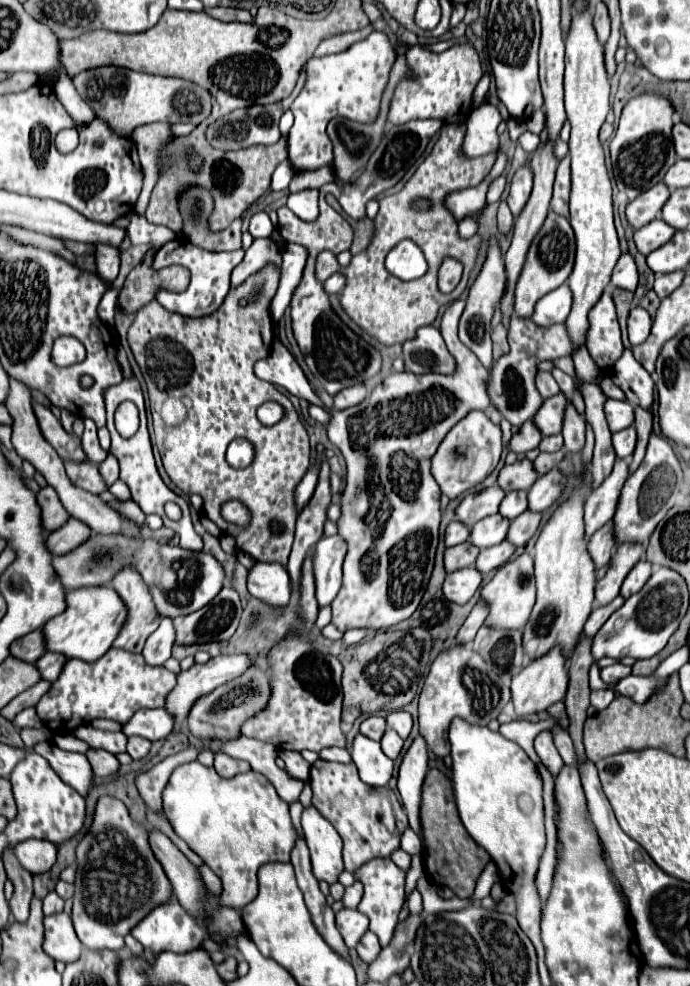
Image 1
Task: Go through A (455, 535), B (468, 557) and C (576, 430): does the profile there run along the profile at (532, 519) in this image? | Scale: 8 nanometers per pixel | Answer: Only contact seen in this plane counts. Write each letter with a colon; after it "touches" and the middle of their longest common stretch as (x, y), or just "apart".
A: apart
B: apart
C: apart

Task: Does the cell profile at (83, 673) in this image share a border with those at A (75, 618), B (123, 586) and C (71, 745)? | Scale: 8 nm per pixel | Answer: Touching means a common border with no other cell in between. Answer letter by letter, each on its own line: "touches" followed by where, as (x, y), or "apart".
A: touches (92, 661)
B: touches (127, 650)
C: touches (62, 733)

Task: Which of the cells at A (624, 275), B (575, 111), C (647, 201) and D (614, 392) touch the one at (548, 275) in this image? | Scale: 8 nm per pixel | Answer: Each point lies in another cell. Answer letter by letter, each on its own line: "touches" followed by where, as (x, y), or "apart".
A: apart
B: touches (575, 248)
C: apart
D: apart

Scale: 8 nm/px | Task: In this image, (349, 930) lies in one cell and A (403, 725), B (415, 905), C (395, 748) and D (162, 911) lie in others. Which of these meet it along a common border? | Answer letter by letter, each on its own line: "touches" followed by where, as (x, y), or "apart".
A: apart
B: apart
C: apart
D: apart

